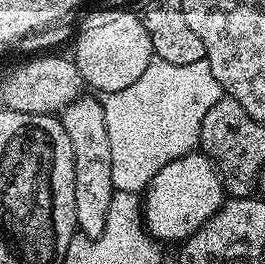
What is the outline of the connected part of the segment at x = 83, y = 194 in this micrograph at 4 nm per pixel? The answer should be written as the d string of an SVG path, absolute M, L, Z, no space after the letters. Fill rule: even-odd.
M89 95L77 97L67 109L62 110L60 120L72 143L74 156L76 229L81 236L97 239L100 235L104 235L108 207L112 207L116 190L112 183L112 150L108 144L108 126L104 124L104 107L102 101L97 96L94 97Z

